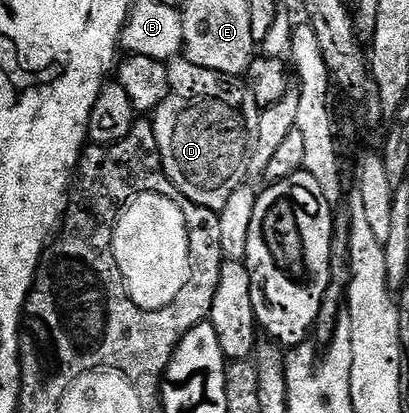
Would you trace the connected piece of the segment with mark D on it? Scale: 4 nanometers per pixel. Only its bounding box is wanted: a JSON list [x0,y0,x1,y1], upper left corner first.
[151,55,260,211]

